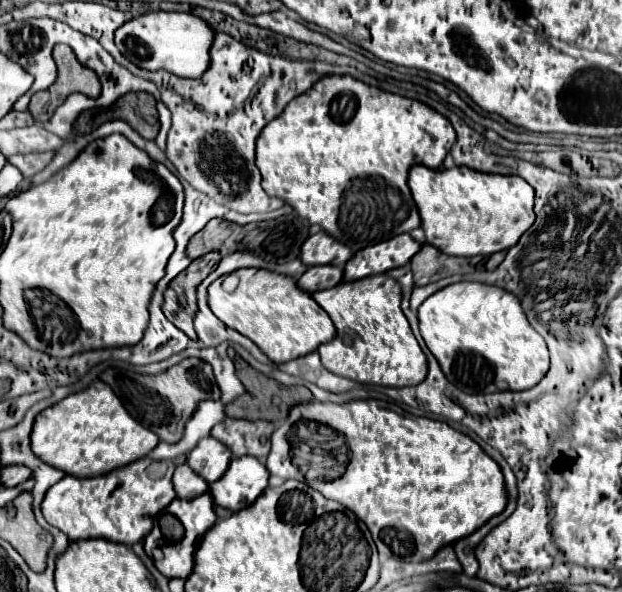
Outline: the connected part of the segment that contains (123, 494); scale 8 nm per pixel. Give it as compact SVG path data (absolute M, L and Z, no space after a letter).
M145 456L103 476L65 476L61 482L53 484L47 490L41 512L51 526L59 528L71 540L107 538L131 546L135 542L141 542L143 536L149 534L149 530L153 528L153 518L165 506L169 506L169 502L173 502L173 470L173 462L159 462Z

